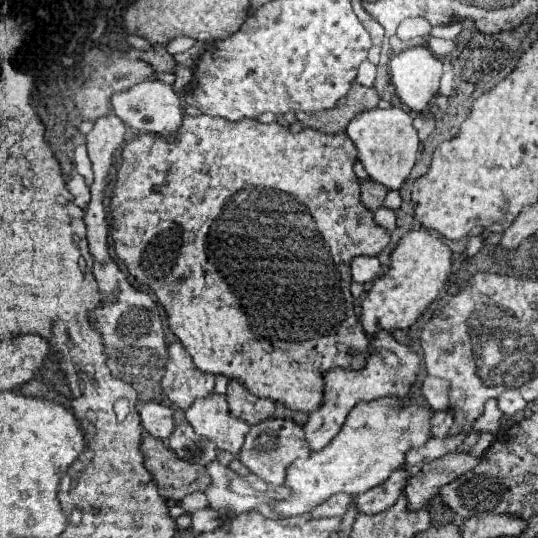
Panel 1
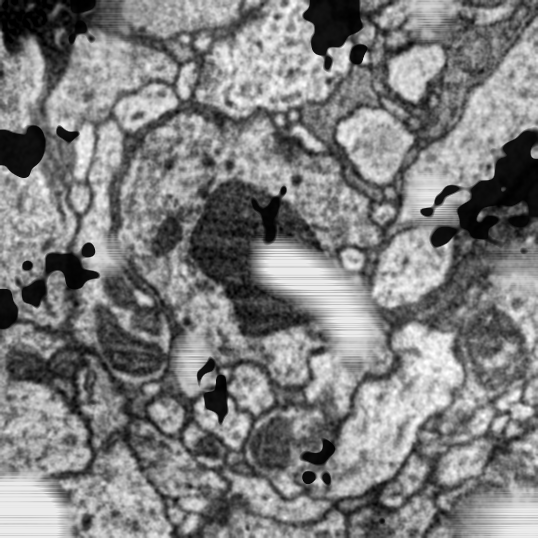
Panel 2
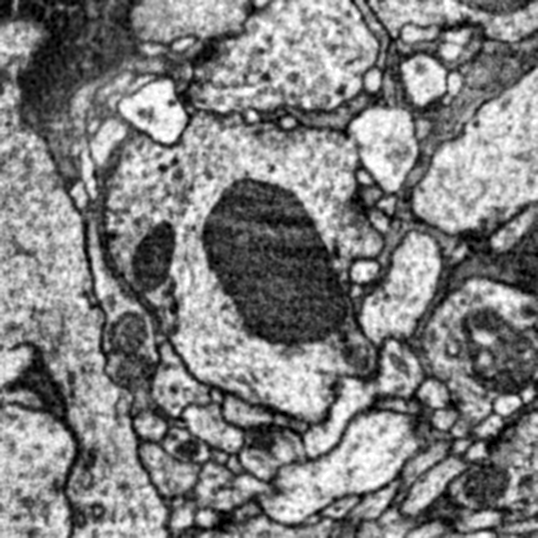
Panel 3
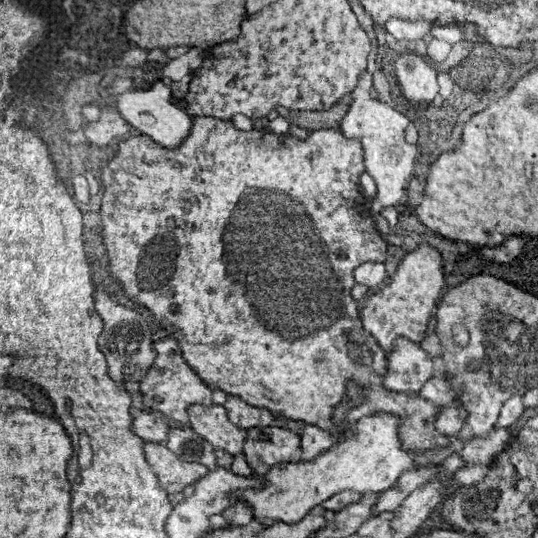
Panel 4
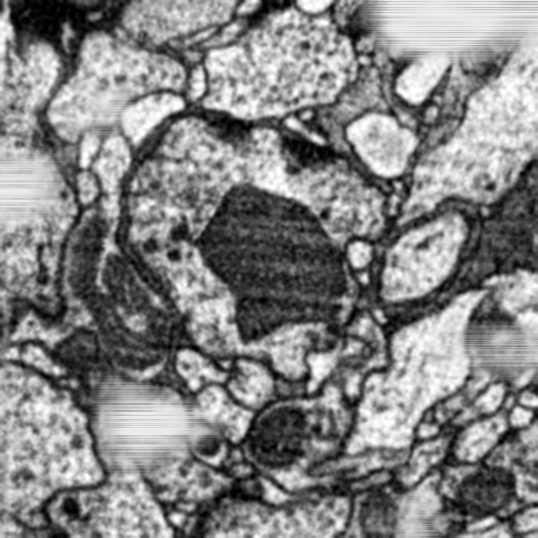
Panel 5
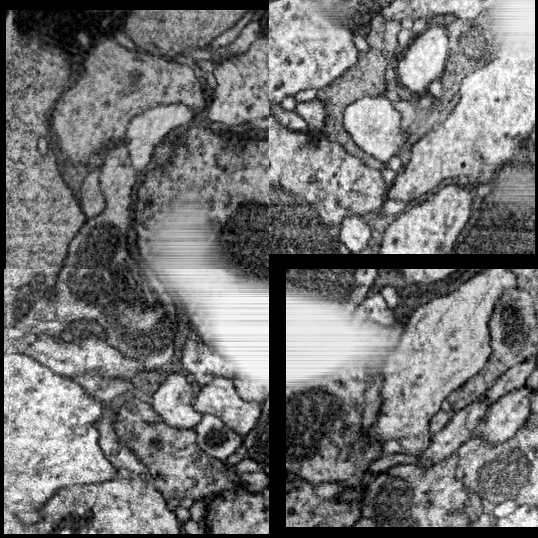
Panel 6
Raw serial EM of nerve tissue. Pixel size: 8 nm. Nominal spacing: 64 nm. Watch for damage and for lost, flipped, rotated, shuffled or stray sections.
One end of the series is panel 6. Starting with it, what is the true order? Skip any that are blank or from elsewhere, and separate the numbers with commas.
6, 5, 2, 1, 3, 4

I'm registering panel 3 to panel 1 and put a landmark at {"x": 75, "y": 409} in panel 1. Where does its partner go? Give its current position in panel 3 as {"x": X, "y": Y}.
{"x": 75, "y": 413}

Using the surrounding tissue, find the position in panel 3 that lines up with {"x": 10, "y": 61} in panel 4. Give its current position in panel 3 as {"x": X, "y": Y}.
{"x": 19, "y": 71}

